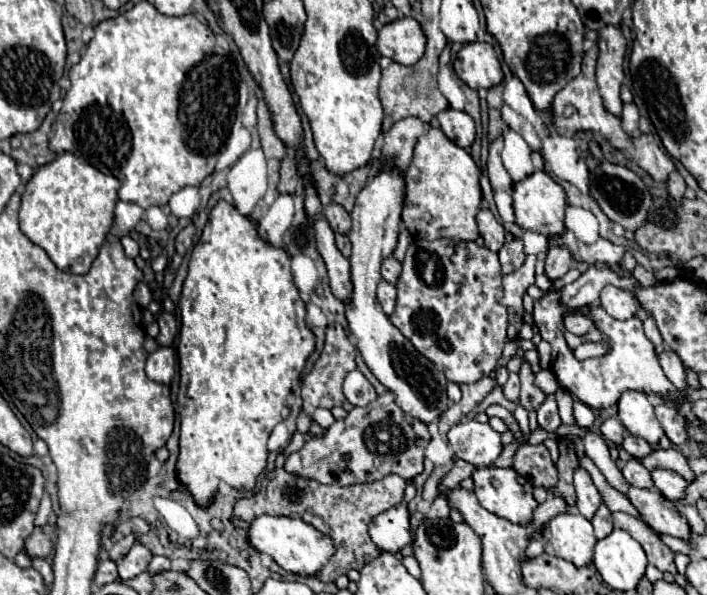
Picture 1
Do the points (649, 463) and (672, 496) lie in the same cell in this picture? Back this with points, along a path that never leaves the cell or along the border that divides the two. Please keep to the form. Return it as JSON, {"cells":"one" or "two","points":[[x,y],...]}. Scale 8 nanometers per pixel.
{"cells":"two","points":[[650,471],[656,470],[657,468],[673,470],[673,472],[680,474],[685,480],[687,480],[688,483]]}

